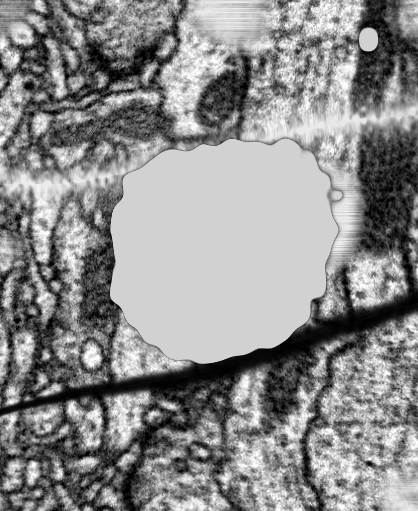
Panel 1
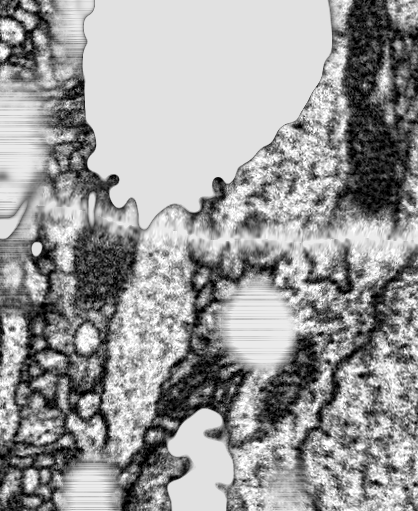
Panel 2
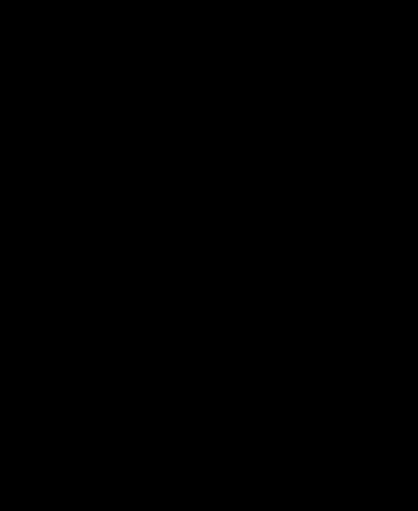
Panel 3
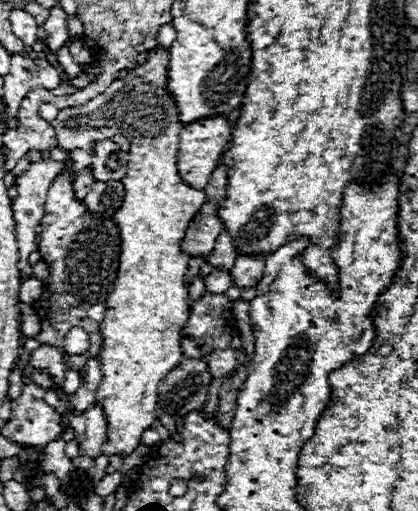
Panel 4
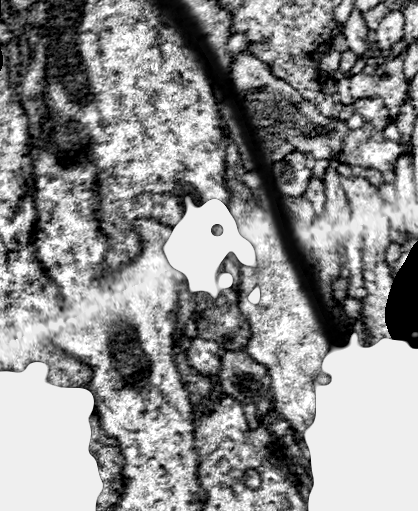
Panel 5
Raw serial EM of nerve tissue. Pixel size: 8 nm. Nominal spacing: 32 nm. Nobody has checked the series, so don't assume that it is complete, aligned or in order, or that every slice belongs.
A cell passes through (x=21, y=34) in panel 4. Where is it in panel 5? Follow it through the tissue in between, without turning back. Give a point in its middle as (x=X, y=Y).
(x=390, y=29)

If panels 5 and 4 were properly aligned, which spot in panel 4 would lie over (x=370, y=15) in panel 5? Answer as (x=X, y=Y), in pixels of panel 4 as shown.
(x=43, y=11)

